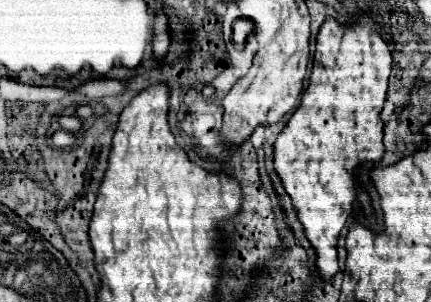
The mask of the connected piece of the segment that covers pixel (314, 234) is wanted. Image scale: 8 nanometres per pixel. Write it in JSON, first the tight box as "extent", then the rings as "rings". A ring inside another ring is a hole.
{"extent":[274,16,390,280],"rings":[[[360,16],[354,26],[340,26],[334,18],[328,18],[316,38],[314,66],[308,80],[308,88],[302,94],[302,102],[290,116],[288,124],[280,132],[274,144],[274,170],[282,180],[284,190],[292,198],[292,206],[304,228],[310,246],[316,250],[316,268],[322,280],[332,280],[338,268],[338,238],[354,210],[358,194],[368,194],[358,186],[354,170],[362,162],[380,162],[384,156],[380,112],[386,100],[388,78],[390,78],[390,50],[378,34],[378,26],[368,18]]]}

